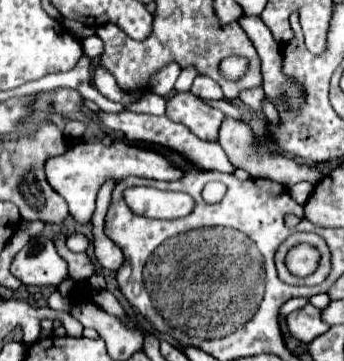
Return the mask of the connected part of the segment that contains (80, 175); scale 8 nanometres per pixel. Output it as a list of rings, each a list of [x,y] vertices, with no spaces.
[[[116,140],[112,144],[82,142],[78,146],[68,148],[68,152],[62,156],[54,156],[54,158],[46,160],[46,178],[48,178],[50,186],[54,186],[54,190],[66,200],[66,204],[70,208],[70,216],[78,224],[90,224],[94,208],[96,208],[98,190],[104,186],[106,180],[120,182],[126,176],[140,176],[140,178],[174,182],[174,180],[180,180],[184,174],[186,172],[182,168],[174,166],[174,162],[168,156],[164,156],[152,148],[144,148],[144,146],[138,146],[132,142],[124,142],[124,140]]]

